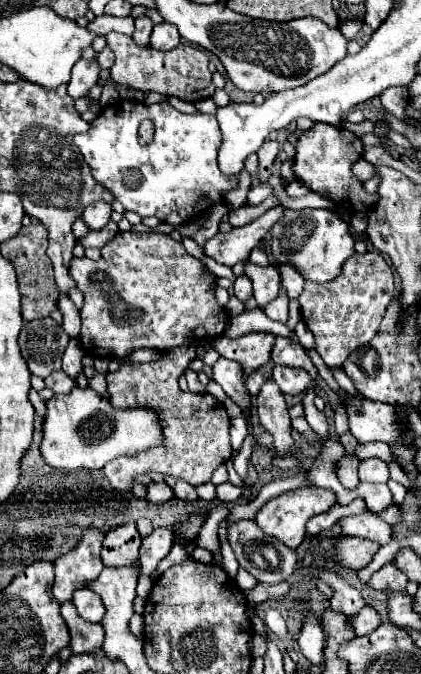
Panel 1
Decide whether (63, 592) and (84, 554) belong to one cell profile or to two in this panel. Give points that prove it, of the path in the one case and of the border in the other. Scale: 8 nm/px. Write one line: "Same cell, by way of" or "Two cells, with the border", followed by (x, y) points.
Same cell, by way of (74, 572)

